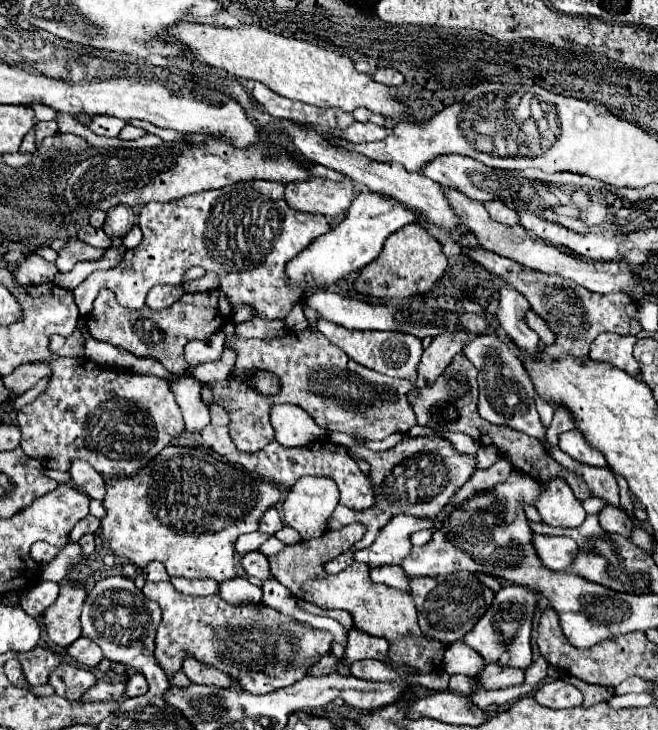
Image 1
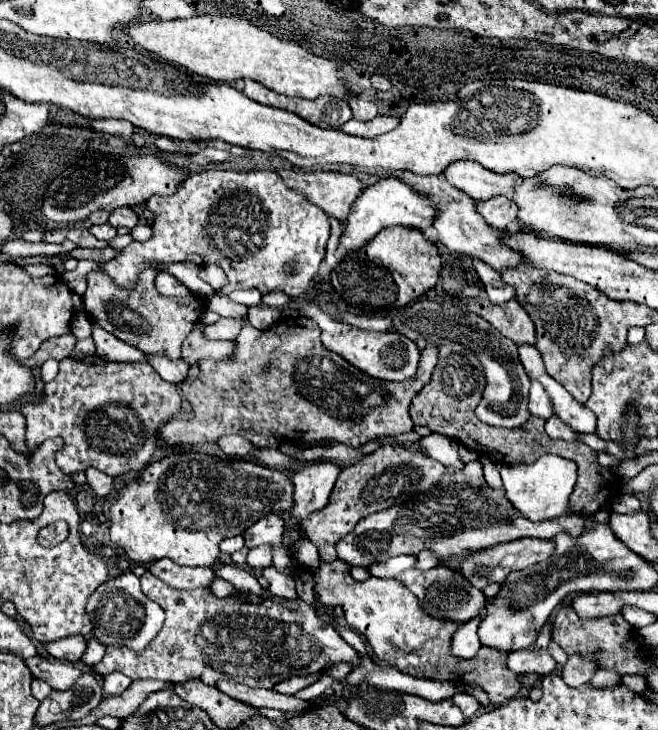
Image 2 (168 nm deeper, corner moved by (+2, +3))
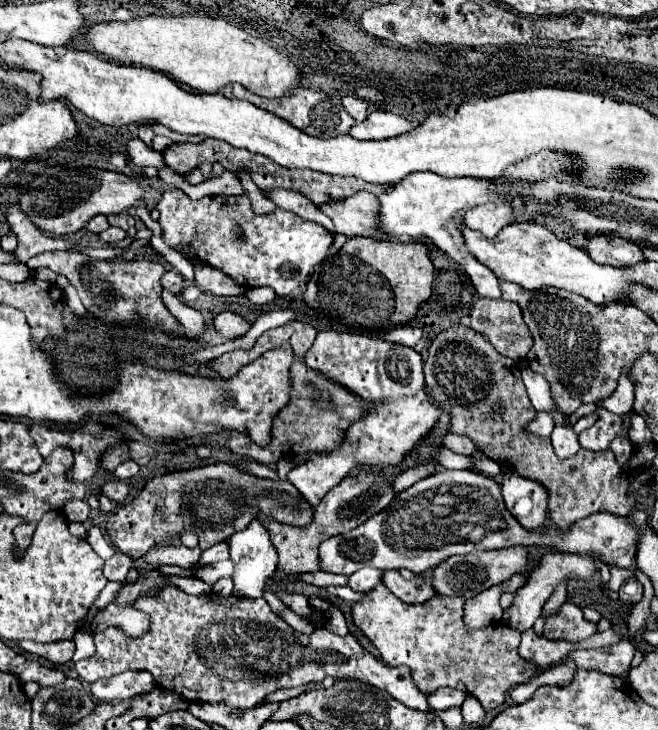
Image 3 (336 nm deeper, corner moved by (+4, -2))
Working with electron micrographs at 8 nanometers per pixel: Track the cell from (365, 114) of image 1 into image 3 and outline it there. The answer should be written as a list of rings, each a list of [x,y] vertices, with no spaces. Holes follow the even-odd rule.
[[[342,98],[342,106],[348,110],[348,114],[356,120],[356,122],[362,122],[366,116],[368,116],[368,102],[360,100],[360,98]]]

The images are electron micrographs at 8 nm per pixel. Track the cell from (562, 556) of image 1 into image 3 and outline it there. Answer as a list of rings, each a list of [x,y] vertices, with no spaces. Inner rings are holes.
[[[522,546],[514,548],[500,548],[500,550],[490,550],[490,552],[470,552],[464,556],[450,556],[442,564],[438,564],[432,570],[430,584],[440,596],[460,596],[464,600],[474,598],[478,592],[500,584],[502,580],[508,580],[510,576],[524,572],[528,566],[528,552]]]

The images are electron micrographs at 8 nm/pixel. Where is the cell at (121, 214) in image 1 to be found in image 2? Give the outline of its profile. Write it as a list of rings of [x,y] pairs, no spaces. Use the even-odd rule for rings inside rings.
[[[116,207],[112,213],[110,213],[110,219],[108,219],[108,223],[112,225],[112,227],[128,227],[128,229],[132,229],[136,223],[138,223],[138,215],[136,215],[136,211],[132,209],[132,207]]]

